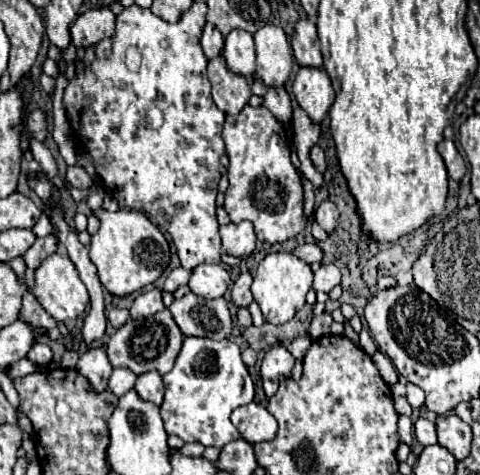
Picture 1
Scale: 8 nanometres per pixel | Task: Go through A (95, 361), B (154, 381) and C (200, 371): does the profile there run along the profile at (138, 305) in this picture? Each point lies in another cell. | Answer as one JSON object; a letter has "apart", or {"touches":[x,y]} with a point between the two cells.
{"A":"apart","B":"apart","C":"apart"}

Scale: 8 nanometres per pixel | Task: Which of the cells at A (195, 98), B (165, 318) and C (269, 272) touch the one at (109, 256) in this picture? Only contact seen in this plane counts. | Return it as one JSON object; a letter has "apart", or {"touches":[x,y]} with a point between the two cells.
{"A":{"touches":[144,214]},"B":"apart","C":"apart"}

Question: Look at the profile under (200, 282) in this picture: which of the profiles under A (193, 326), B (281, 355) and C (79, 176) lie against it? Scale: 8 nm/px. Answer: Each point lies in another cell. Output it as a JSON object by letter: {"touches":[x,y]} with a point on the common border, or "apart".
{"A":{"touches":[205,298]},"B":"apart","C":"apart"}

